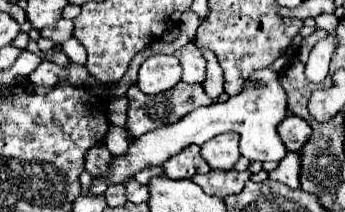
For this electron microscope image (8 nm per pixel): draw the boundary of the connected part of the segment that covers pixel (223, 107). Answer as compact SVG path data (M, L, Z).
M254 70L248 80L242 86L242 92L230 98L228 102L214 102L210 106L200 106L192 110L192 114L184 116L180 122L172 126L162 126L160 130L152 130L148 134L142 134L136 138L126 156L114 158L112 162L112 178L108 182L92 182L90 194L104 194L110 184L122 184L128 178L132 178L138 170L146 166L162 166L170 156L178 154L182 148L196 144L202 146L206 140L214 138L216 134L222 132L238 132L240 134L240 154L246 156L251 161L274 161L279 163L287 153L287 149L282 144L276 128L278 124L288 116L288 96L286 90L280 86L280 78L274 70Z

